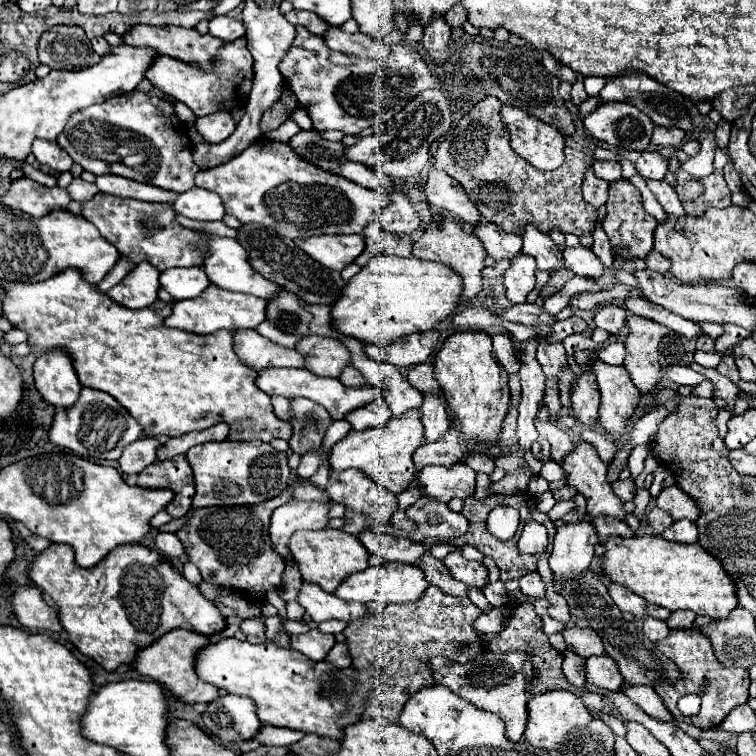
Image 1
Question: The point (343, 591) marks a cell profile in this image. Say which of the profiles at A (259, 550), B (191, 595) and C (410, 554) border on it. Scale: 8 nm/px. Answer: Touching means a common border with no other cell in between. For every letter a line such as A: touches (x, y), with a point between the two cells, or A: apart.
A: apart
B: apart
C: touches (402, 562)

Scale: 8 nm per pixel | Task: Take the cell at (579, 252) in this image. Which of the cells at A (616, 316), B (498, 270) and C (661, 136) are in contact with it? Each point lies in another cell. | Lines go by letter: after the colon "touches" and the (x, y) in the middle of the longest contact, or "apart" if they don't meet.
A: apart
B: apart
C: apart

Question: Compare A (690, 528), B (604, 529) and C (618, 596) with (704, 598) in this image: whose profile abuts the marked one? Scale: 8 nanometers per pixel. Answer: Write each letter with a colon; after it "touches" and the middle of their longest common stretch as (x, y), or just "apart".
A: touches (677, 541)
B: touches (609, 538)
C: touches (629, 589)

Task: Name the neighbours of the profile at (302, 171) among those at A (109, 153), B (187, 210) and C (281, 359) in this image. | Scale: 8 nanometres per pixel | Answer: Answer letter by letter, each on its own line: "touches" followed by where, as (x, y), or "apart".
A: touches (194, 177)
B: touches (215, 193)
C: apart

